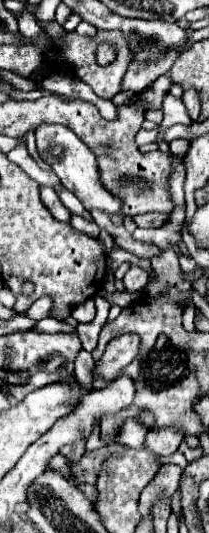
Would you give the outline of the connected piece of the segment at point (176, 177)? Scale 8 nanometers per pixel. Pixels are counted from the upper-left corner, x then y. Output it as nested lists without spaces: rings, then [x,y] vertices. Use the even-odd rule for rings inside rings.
[[[175,159],[170,177],[169,189],[175,207],[184,207],[186,205],[184,193],[185,178],[186,168],[184,163],[179,159]]]

